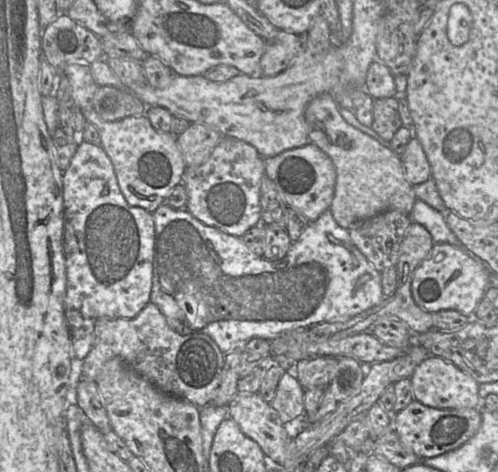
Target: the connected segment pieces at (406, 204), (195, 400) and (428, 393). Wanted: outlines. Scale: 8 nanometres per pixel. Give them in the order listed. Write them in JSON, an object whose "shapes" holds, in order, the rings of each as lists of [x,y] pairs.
{"shapes":[[[[330,93],[313,98],[306,105],[304,114],[310,143],[324,151],[336,169],[335,194],[329,210],[341,227],[349,229],[358,221],[388,210],[412,212],[417,199],[415,189],[406,177],[401,157],[392,148],[345,121]]],[[[152,302],[132,319],[96,320],[95,339],[83,360],[82,379],[95,381],[104,364],[115,357],[122,358],[160,391],[182,398],[198,408],[209,405],[214,398],[225,362],[225,354],[211,337],[203,333],[178,334]]],[[[430,355],[418,365],[411,376],[414,399],[439,409],[479,408],[482,403],[479,396],[479,383],[452,362]]]]}

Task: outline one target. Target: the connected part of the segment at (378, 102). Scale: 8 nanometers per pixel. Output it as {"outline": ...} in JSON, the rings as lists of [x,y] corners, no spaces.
{"outline":[[[397,97],[374,99],[371,128],[387,141],[391,141],[403,126]]]}

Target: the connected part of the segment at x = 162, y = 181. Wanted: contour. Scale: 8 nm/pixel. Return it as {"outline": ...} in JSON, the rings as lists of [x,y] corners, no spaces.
{"outline":[[[93,108],[81,109],[87,122],[92,123],[100,134],[100,146],[109,157],[125,200],[153,213],[172,189],[183,182],[186,164],[175,135],[155,130],[146,115],[133,115],[121,120],[103,120]]]}

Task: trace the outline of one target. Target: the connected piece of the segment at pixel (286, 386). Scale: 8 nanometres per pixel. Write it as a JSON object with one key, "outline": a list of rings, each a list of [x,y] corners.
{"outline":[[[284,373],[270,405],[277,412],[283,424],[304,414],[304,388],[298,379]]]}

